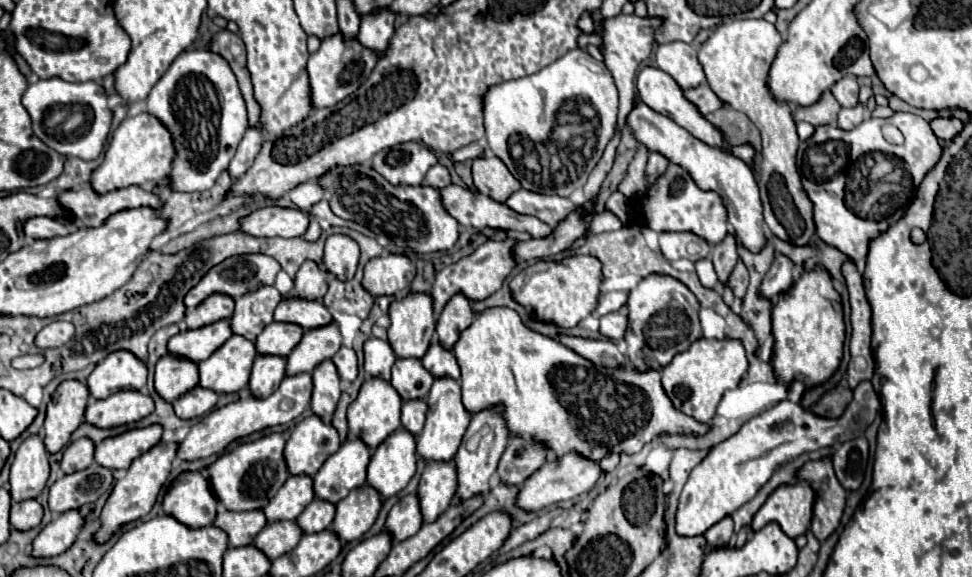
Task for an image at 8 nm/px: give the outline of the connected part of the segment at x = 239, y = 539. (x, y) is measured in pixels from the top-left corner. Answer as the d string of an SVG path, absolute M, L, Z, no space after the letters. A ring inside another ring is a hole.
M249 510L249 512L223 512L217 514L215 526L223 528L229 536L231 546L247 546L253 544L255 536L261 532L261 528L267 524L263 510Z

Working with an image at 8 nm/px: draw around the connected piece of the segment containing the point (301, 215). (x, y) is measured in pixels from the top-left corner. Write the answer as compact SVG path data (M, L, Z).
M263 206L253 210L249 216L241 218L241 230L245 234L257 238L281 236L281 238L295 238L303 236L309 226L309 216L301 210L281 208L281 206Z

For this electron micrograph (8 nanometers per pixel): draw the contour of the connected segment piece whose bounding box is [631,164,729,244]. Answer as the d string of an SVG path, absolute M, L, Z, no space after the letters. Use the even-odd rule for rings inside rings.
M669 164L667 170L655 178L655 182L649 184L647 194L637 202L631 204L633 216L645 222L639 226L641 232L649 230L687 230L701 238L705 238L709 244L721 242L725 234L729 232L727 226L727 208L723 204L723 198L715 190L701 190L691 174L681 168L679 164Z

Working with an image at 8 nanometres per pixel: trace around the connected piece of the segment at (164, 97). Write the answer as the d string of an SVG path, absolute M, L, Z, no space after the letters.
M185 50L181 52L169 70L159 78L159 82L153 86L149 94L147 112L157 116L165 126L169 126L175 142L175 160L173 160L173 190L179 192L195 192L195 190L207 190L215 184L217 176L229 166L235 148L239 140L243 138L247 130L247 104L239 90L239 82L229 66L229 62L211 50Z

